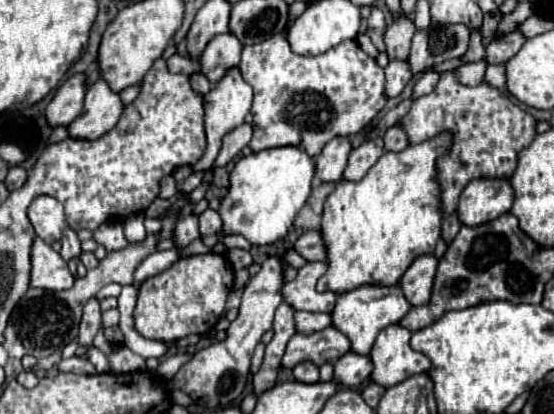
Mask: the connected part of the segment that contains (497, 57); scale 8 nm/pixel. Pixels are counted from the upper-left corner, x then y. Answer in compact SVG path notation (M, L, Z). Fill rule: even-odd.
M513 31L505 37L495 37L489 45L487 45L487 53L485 53L485 59L487 59L487 65L497 65L497 63L507 63L519 49L521 45L525 43L525 37L519 33L519 31Z

